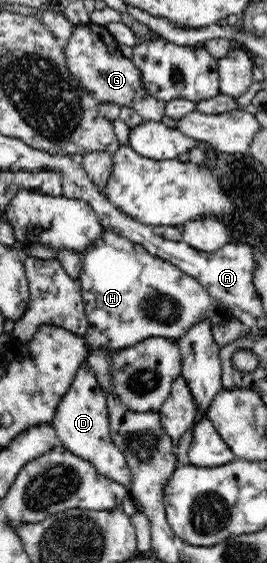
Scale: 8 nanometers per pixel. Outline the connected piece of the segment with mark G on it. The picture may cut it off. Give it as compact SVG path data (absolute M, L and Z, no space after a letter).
M90 22L74 26L71 38L64 43L64 50L69 70L79 78L81 86L92 93L98 103L101 101L111 103L113 101L120 106L127 105L146 120L160 121L161 117L165 115L165 102L151 98L143 90L139 69L131 62L131 58L121 54L117 42L107 28L101 24Z

